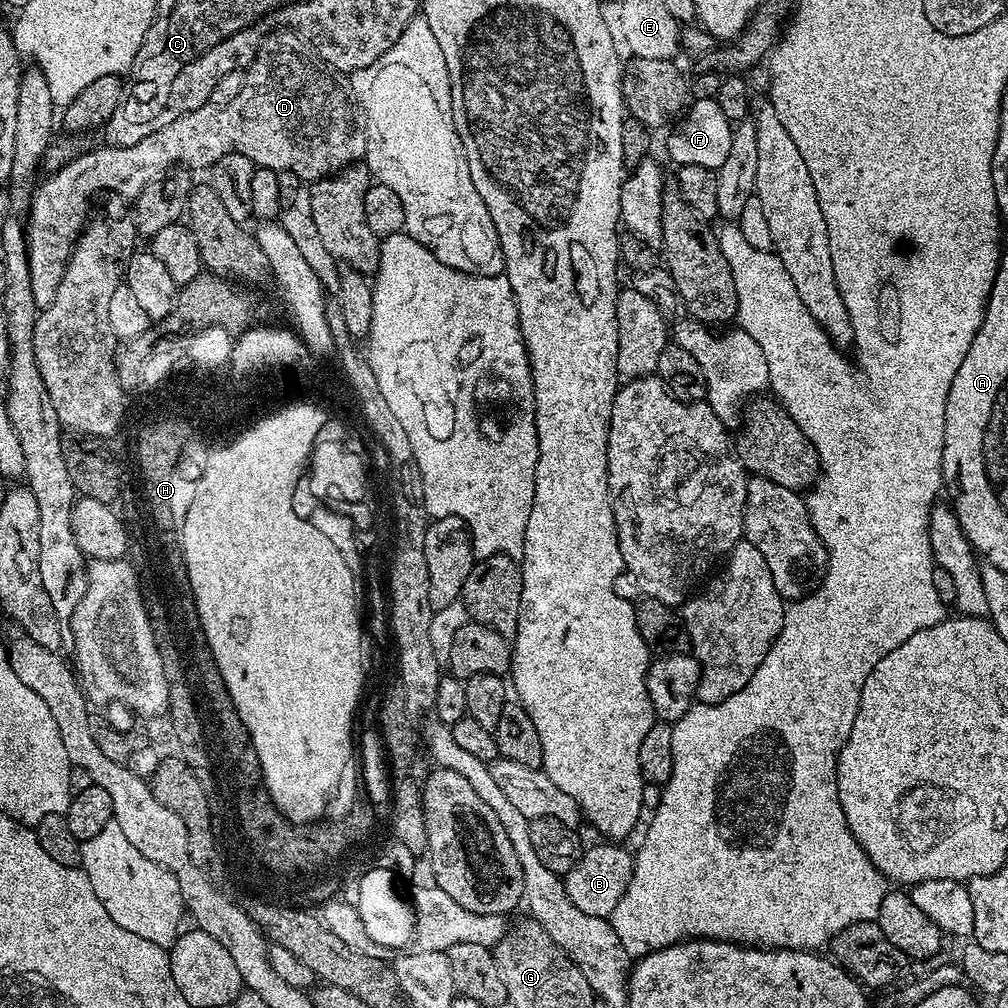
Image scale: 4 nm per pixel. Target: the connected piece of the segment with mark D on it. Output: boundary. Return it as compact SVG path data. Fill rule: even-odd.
M277 30L269 32L260 41L256 59L248 65L244 85L234 102L205 106L182 114L170 122L170 126L162 126L162 130L130 146L103 147L92 148L81 156L73 155L68 163L44 178L48 180L41 179L36 185L32 203L26 212L26 235L30 286L34 286L37 309L42 310L54 302L54 294L58 294L58 282L62 282L68 259L80 239L80 233L89 223L88 207L99 192L113 188L120 196L135 198L142 194L148 183L159 180L177 166L189 170L208 170L214 162L218 162L218 158L231 152L250 158L257 168L272 168L279 173L293 172L301 182L315 182L333 172L341 172L350 164L363 161L368 155L368 130L364 127L360 106L352 94L349 81L329 70L324 60L317 56L315 48L303 36L291 30Z

